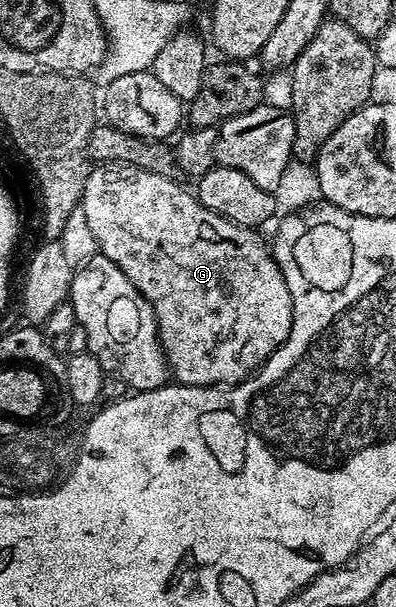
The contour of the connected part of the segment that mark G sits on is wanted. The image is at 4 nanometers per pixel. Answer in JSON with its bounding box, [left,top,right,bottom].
[81,163,294,387]

